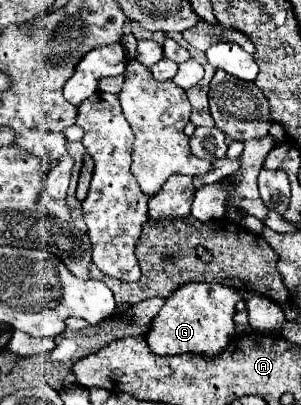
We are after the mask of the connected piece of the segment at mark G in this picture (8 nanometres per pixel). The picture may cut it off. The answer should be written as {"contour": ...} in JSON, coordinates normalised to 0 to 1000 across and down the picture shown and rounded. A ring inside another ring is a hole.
{"contour":[[[611,701],[571,731],[551,736],[551,751],[532,760],[525,780],[505,785],[498,815],[478,830],[492,859],[518,879],[591,879],[591,874],[645,874],[684,889],[738,879],[777,835],[777,775],[784,746],[804,726],[777,711],[738,701]]]}

